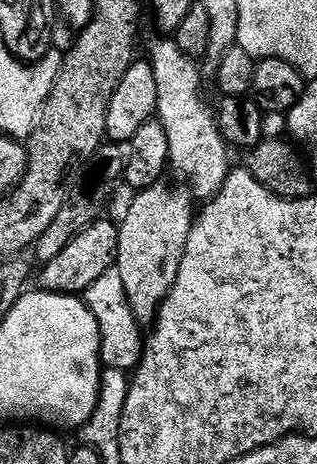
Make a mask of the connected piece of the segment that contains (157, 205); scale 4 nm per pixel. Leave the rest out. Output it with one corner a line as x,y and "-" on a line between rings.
167,185
150,187
138,192
134,198
123,215
123,223
118,224
119,240
114,268
121,273
133,317
140,325
151,325
177,281
195,211
191,209
193,199
190,194
178,195
170,191

